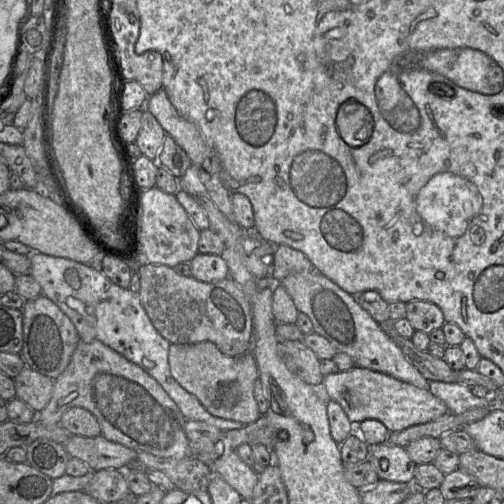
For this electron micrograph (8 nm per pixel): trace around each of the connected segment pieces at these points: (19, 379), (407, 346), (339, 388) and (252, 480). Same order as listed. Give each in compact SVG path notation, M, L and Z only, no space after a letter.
M26 366L13 380L16 397L36 413L47 406L54 388L53 379Z
M393 322L381 323L384 330L402 349L409 361L429 381L441 381L446 383L457 382L457 372L454 371L443 358L437 358L428 350L421 351L415 347L411 338L399 335L393 328Z
M362 367L324 376L322 384L330 398L341 405L356 428L362 421L376 419L391 432L431 422L449 412L446 404L429 389L422 389L388 374Z
M235 452L221 456L212 466L214 474L224 479L243 499L250 500L258 481L258 473Z

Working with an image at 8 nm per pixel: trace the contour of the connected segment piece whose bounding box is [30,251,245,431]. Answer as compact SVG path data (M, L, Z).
M31 251L30 260L30 275L41 286L42 295L53 301L71 320L81 341L91 342L98 340L124 356L127 360L140 366L161 385L169 397L176 403L186 420L203 421L223 431L241 429L245 426L238 421L213 416L206 410L196 396L185 390L173 378L168 360L171 343L153 326L141 304L139 292L132 292L128 288L122 288L114 284L104 275L97 265L86 265L68 258L50 256L38 251Z

